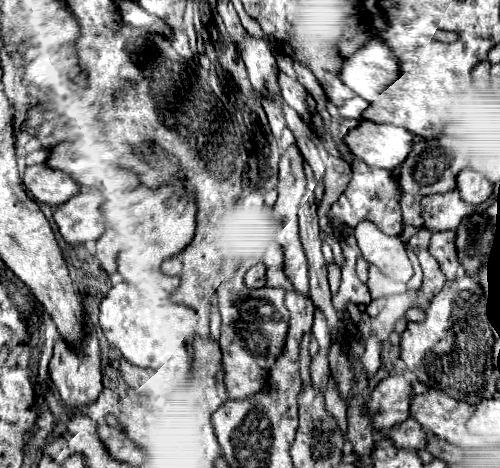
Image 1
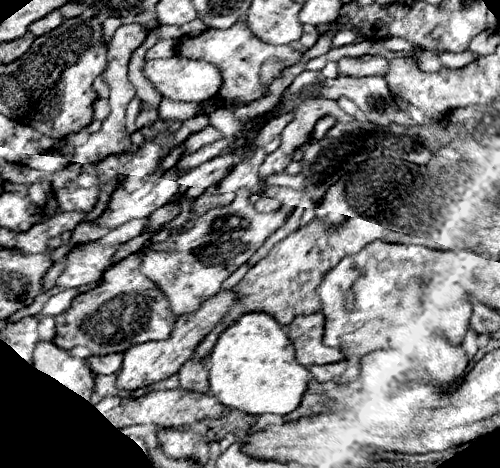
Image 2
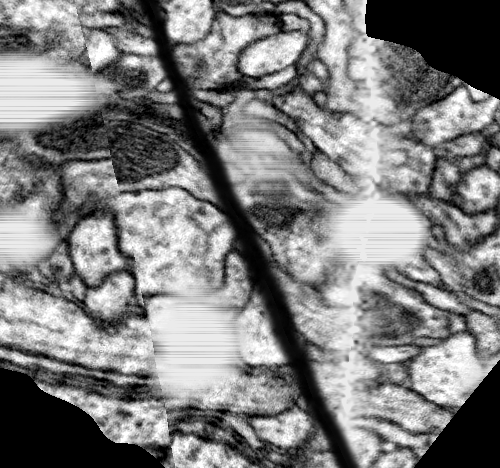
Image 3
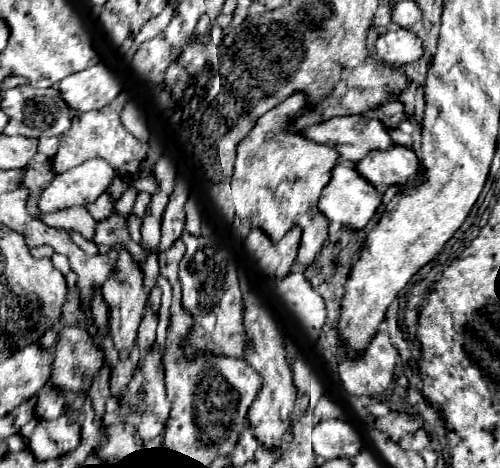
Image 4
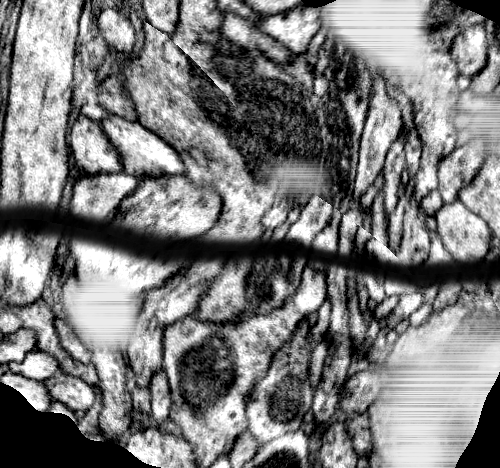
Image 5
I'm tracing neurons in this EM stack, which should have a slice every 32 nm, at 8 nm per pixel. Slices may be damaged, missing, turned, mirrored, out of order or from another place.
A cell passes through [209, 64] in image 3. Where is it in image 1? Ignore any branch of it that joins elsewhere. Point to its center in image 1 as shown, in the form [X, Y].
[372, 196]

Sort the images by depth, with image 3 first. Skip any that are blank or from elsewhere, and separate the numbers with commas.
3, 2, 4, 1, 5

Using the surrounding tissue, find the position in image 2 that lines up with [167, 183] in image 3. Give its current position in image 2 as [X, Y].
[382, 236]

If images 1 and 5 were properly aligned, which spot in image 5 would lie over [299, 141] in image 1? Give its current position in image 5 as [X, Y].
[372, 206]

